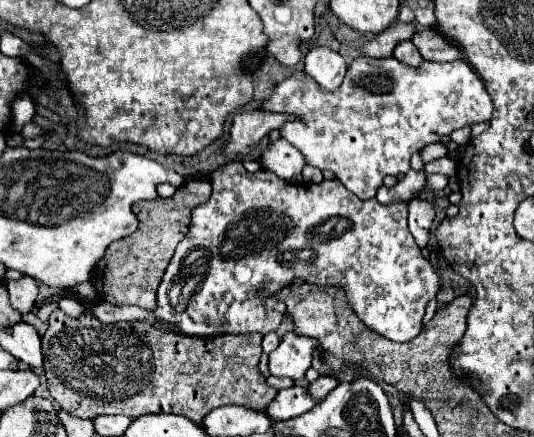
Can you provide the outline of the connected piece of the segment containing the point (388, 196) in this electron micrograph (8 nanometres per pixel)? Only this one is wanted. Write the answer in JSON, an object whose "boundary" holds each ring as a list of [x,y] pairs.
{"boundary":[[[409,171],[395,187],[381,187],[377,191],[377,201],[379,203],[393,203],[393,201],[411,201],[415,193],[425,185],[425,173],[423,171]]]}

